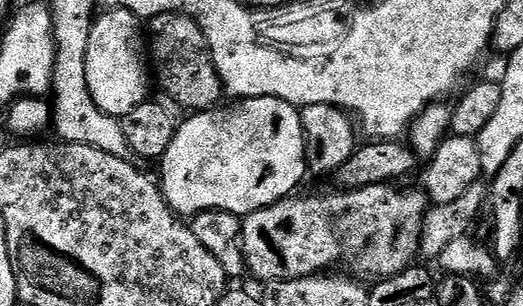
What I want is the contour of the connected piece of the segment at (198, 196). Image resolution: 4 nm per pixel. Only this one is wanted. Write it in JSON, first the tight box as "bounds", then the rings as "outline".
{"bounds":[159,96,309,218],"outline":[[[250,96],[233,104],[236,104],[233,108],[220,106],[211,112],[189,115],[189,120],[177,127],[170,150],[166,150],[159,161],[162,191],[172,211],[181,218],[191,218],[206,210],[226,210],[246,217],[279,200],[289,199],[299,189],[296,187],[303,182],[304,176],[309,175],[308,144],[304,140],[301,109],[282,98],[269,96]]]}

